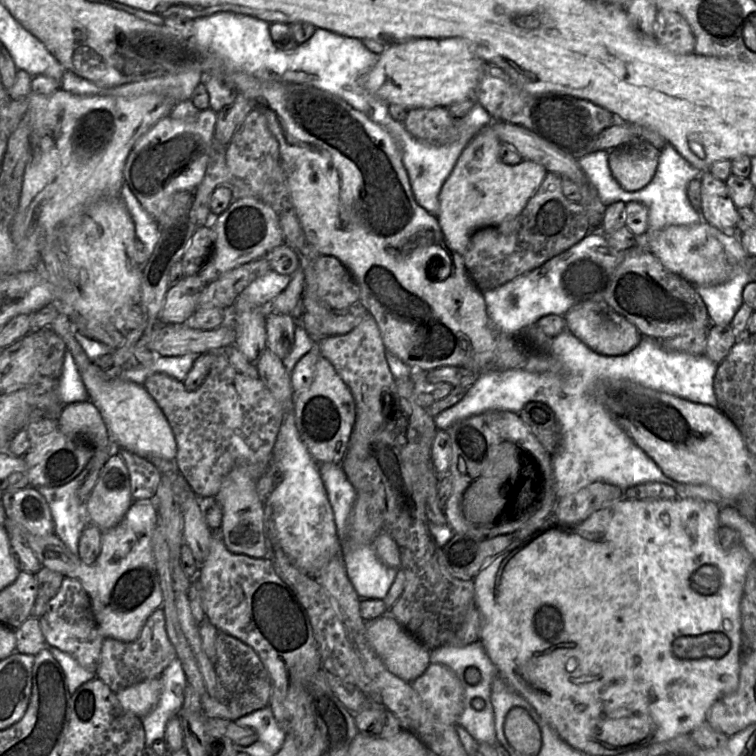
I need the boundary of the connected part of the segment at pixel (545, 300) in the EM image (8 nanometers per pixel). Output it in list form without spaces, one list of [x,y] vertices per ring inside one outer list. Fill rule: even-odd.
[[[600,229],[591,230],[580,242],[568,250],[551,258],[543,265],[524,273],[506,284],[483,292],[487,313],[492,323],[501,331],[516,335],[524,328],[536,324],[546,315],[564,316],[574,306],[586,302],[603,302],[604,295],[612,282],[612,275],[622,263],[629,251],[619,251],[613,248]]]

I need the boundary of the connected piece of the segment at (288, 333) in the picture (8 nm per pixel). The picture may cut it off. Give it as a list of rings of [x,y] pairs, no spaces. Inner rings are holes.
[[[265,312],[265,329],[267,348],[282,360],[293,347],[296,320],[292,315]]]

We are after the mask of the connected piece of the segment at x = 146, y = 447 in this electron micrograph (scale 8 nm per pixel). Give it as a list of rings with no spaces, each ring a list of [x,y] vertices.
[[[59,312],[50,324],[50,328],[62,337],[67,350],[73,355],[90,400],[100,412],[113,443],[118,448],[142,458],[155,456],[167,461],[174,461],[177,454],[175,437],[162,410],[146,389],[142,385],[126,379],[107,379],[104,372],[86,357],[76,340],[77,330],[65,313]]]

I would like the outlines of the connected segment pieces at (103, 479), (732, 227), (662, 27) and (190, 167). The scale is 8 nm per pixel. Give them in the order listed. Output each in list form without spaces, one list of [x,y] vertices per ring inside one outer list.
[[[112,454],[86,501],[89,523],[100,531],[118,525],[133,504],[127,466],[122,457]]]
[[[709,171],[702,172],[699,180],[702,201],[700,215],[703,221],[724,233],[736,234],[738,207],[731,199],[726,183]]]
[[[658,9],[654,37],[671,52],[687,55],[695,52],[695,37],[687,20],[677,12]]]
[[[210,108],[200,110],[194,119],[175,118],[170,114],[144,133],[131,149],[124,164],[123,179],[156,221],[177,192],[196,189],[202,182],[217,118],[218,114]]]

